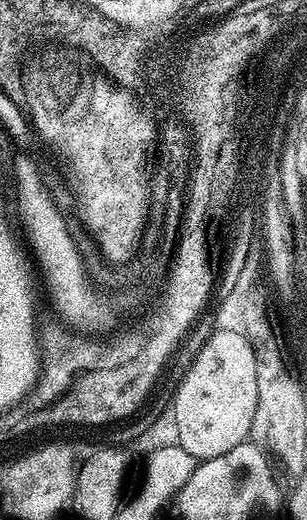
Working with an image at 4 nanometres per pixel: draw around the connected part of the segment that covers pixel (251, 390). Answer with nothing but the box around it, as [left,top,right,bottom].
[175,330,257,462]

